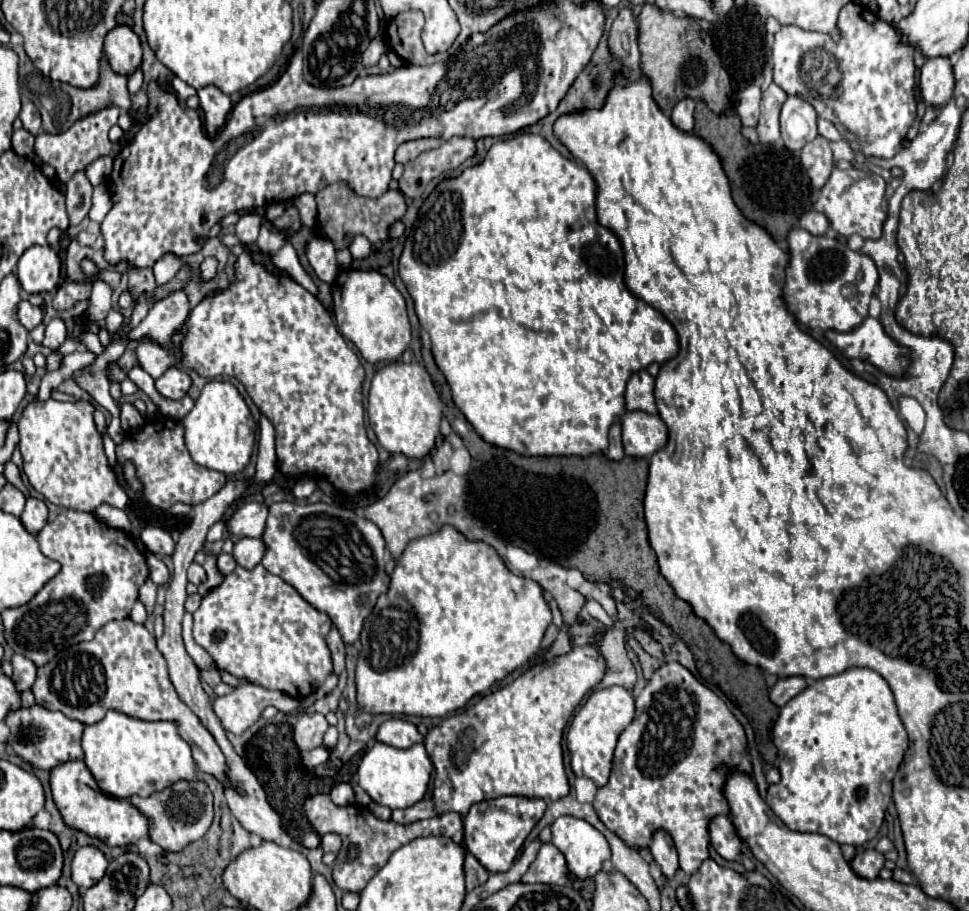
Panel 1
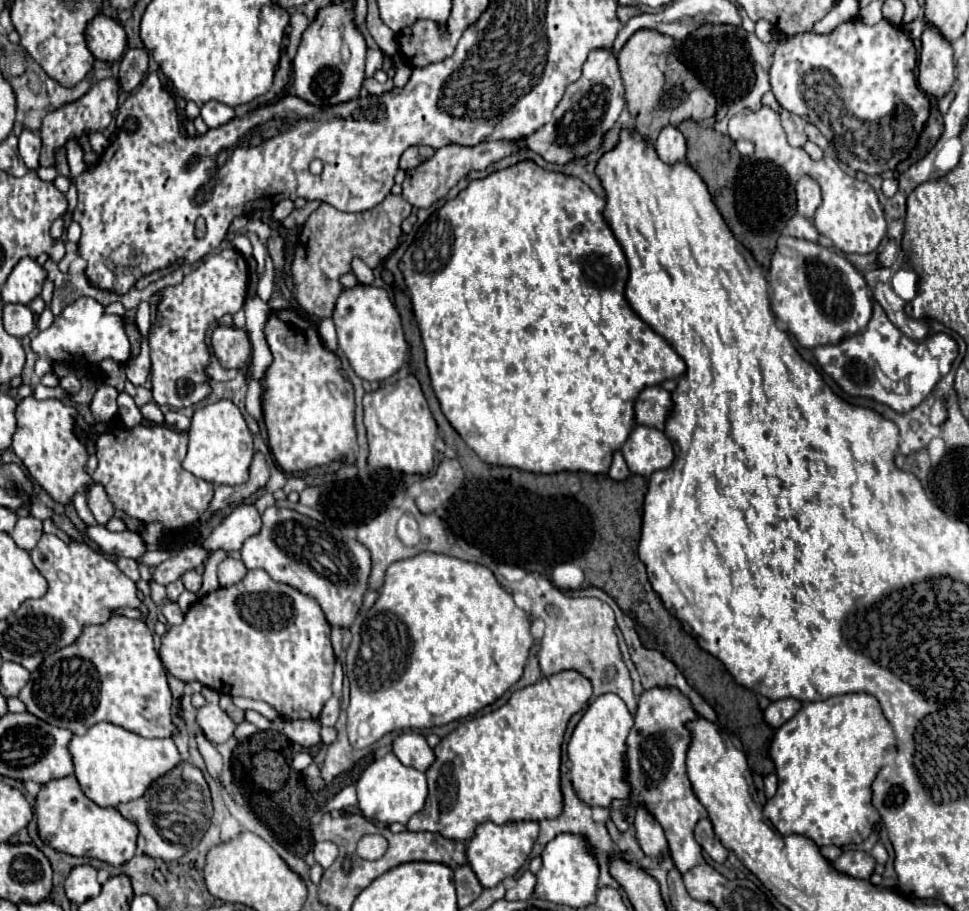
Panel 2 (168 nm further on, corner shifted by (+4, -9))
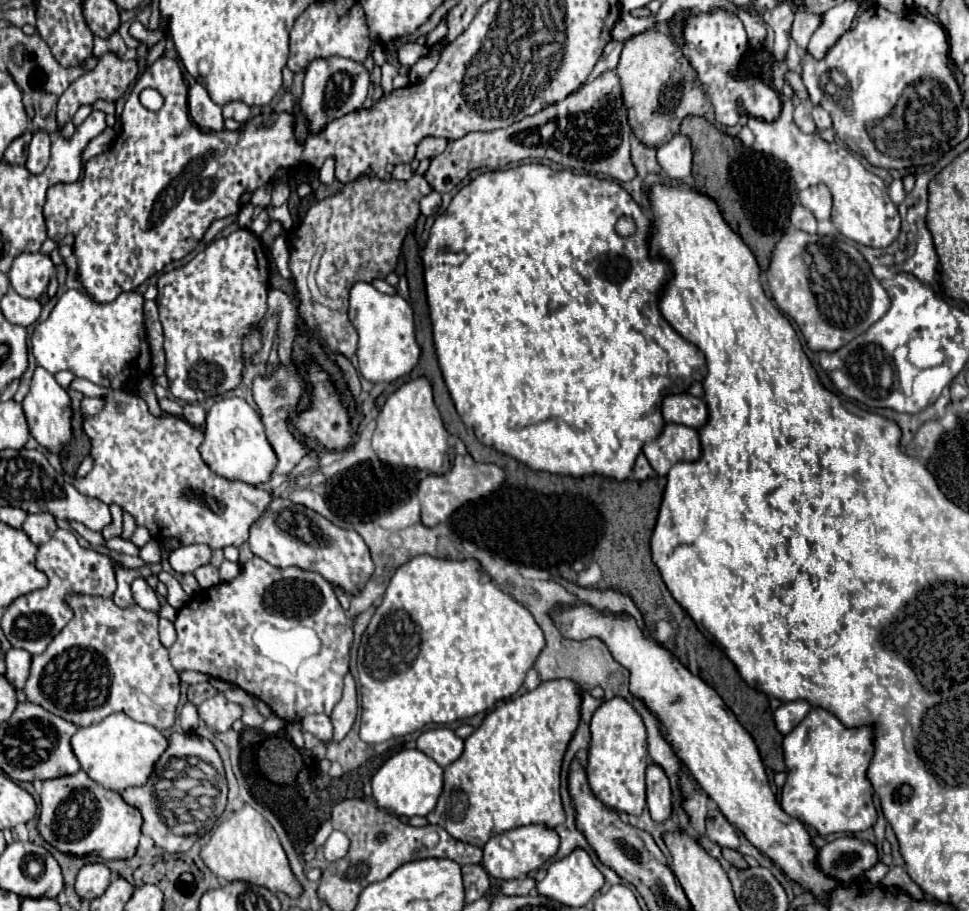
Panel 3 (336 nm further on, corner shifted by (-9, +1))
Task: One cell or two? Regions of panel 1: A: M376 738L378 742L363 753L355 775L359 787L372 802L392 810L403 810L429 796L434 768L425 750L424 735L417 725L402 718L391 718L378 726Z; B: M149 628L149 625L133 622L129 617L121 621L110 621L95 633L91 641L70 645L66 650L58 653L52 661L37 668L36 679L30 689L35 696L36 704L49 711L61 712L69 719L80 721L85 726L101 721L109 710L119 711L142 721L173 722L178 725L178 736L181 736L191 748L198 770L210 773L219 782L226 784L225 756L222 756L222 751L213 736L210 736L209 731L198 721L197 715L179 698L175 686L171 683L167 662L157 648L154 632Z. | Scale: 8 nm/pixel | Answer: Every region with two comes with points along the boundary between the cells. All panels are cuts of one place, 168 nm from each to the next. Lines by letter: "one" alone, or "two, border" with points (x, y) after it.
A: two, border (378, 742), (384, 742), (397, 748), (407, 748), (415, 743), (423, 744)
B: one

